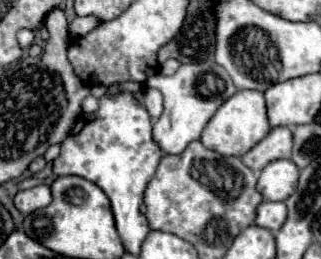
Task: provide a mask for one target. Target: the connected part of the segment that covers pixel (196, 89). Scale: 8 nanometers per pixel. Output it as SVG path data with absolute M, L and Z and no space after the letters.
M195 62L195 64L181 64L181 68L173 76L155 74L143 82L145 86L155 86L163 92L165 104L163 114L159 116L157 124L153 126L153 140L163 150L163 154L181 154L193 140L199 140L205 124L215 114L215 110L237 90L231 82L231 76L223 66L215 62Z

